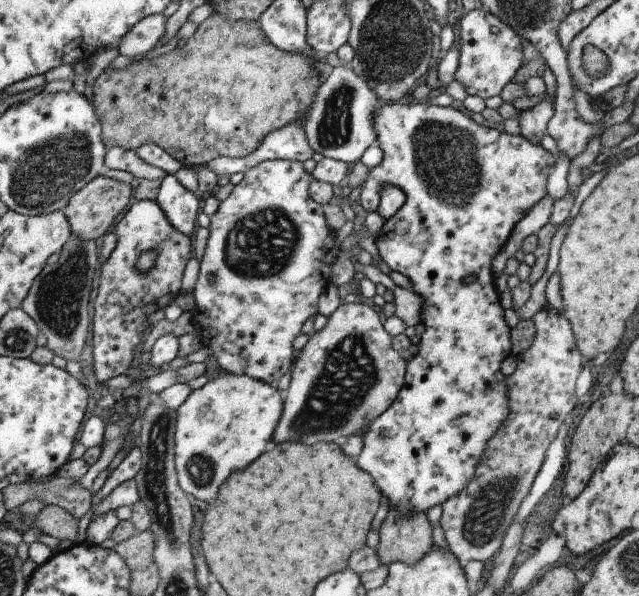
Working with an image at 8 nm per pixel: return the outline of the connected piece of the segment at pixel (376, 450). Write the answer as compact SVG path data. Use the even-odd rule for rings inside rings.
M379 102L379 105L371 114L371 123L375 132L375 143L379 146L382 158L379 165L375 165L368 172L360 184L359 203L367 212L376 211L380 201L378 189L383 184L397 187L405 194L403 205L382 223L378 233L374 236L379 257L383 263L392 269L405 275L411 282L411 291L416 293L421 299L420 312L418 313L418 333L420 339L417 344L417 353L413 355L405 364L405 375L401 389L397 392L393 403L368 423L368 430L362 437L363 445L359 455L354 458L354 462L359 469L368 473L375 483L375 487L388 501L388 507L396 510L399 514L411 516L415 514L425 514L428 509L441 505L450 497L456 496L466 486L474 476L475 466L485 451L487 442L495 435L499 426L505 421L509 413L508 397L506 396L506 377L501 374L499 367L501 361L511 355L509 351L509 330L503 320L503 308L499 304L500 294L493 286L494 274L491 272L491 259L502 251L505 241L516 223L519 223L533 205L541 203L541 199L546 197L546 179L548 173L556 164L556 157L544 150L539 144L532 144L518 134L511 135L504 131L497 131L484 127L473 122L470 117L461 113L452 106L435 106L426 102L420 103L386 103Z

